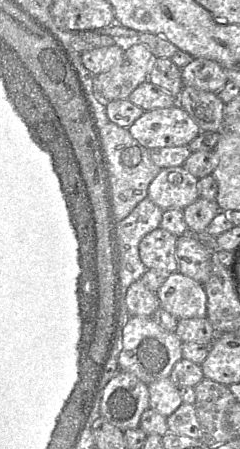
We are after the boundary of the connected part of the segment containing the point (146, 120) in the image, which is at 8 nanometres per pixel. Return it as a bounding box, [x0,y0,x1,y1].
[128,104,200,149]

